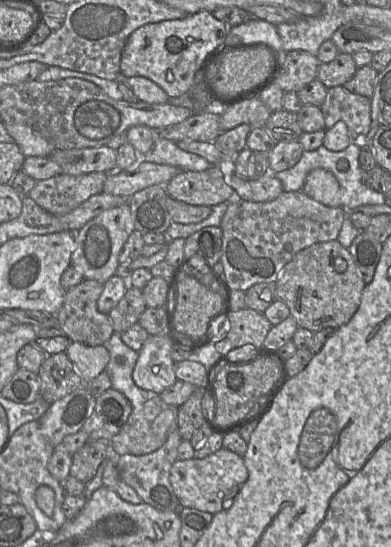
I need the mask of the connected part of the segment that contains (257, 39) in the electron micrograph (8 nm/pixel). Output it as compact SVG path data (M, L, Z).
M258 18L230 28L225 44L263 44L274 50L282 59L285 51L276 25Z

